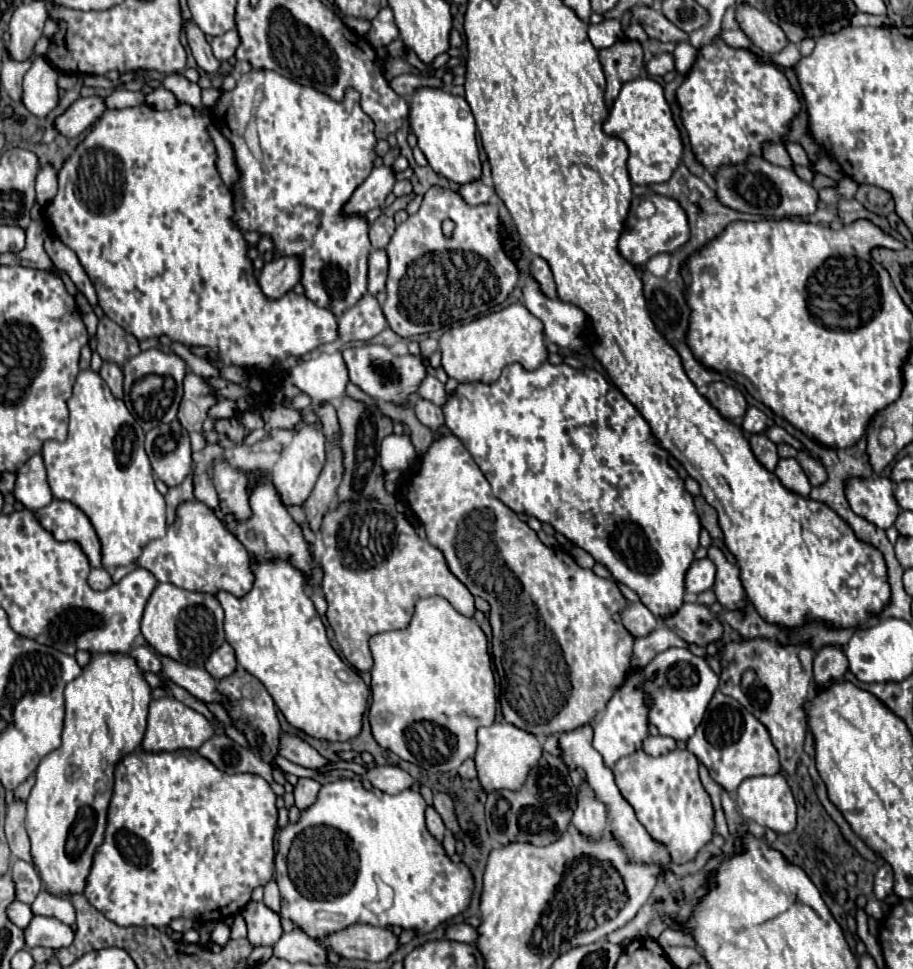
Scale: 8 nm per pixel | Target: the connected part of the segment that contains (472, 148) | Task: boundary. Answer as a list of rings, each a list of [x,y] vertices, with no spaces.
[[[421,87],[411,101],[409,109],[411,129],[419,139],[419,149],[429,161],[429,167],[457,185],[467,185],[481,179],[481,161],[475,141],[475,119],[463,97],[455,97],[441,89]]]

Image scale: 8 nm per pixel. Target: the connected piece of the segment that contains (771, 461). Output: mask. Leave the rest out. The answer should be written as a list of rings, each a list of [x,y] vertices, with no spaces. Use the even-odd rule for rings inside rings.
[[[757,433],[757,435],[751,435],[751,437],[749,437],[749,445],[751,445],[751,451],[753,451],[753,455],[757,457],[757,461],[759,461],[767,471],[773,471],[775,465],[777,465],[777,461],[779,461],[775,443],[769,441],[763,433]]]

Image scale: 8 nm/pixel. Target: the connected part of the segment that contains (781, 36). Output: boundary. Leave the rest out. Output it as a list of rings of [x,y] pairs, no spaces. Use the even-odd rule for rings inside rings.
[[[749,3],[735,5],[735,19],[739,23],[739,29],[763,53],[775,55],[787,45],[787,37],[785,33],[781,33],[781,27],[775,25],[763,11],[751,7]]]

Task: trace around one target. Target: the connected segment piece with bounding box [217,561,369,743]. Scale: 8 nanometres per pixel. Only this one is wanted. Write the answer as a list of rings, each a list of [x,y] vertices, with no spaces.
[[[253,561],[253,573],[255,585],[243,599],[223,591],[217,595],[225,611],[225,637],[237,655],[237,663],[265,685],[279,711],[295,729],[325,741],[343,743],[357,737],[363,727],[369,687],[357,675],[357,669],[349,663],[343,663],[343,659],[331,647],[325,625],[317,615],[313,601],[303,589],[305,579],[301,571],[289,565],[289,561],[261,561],[259,565]]]

